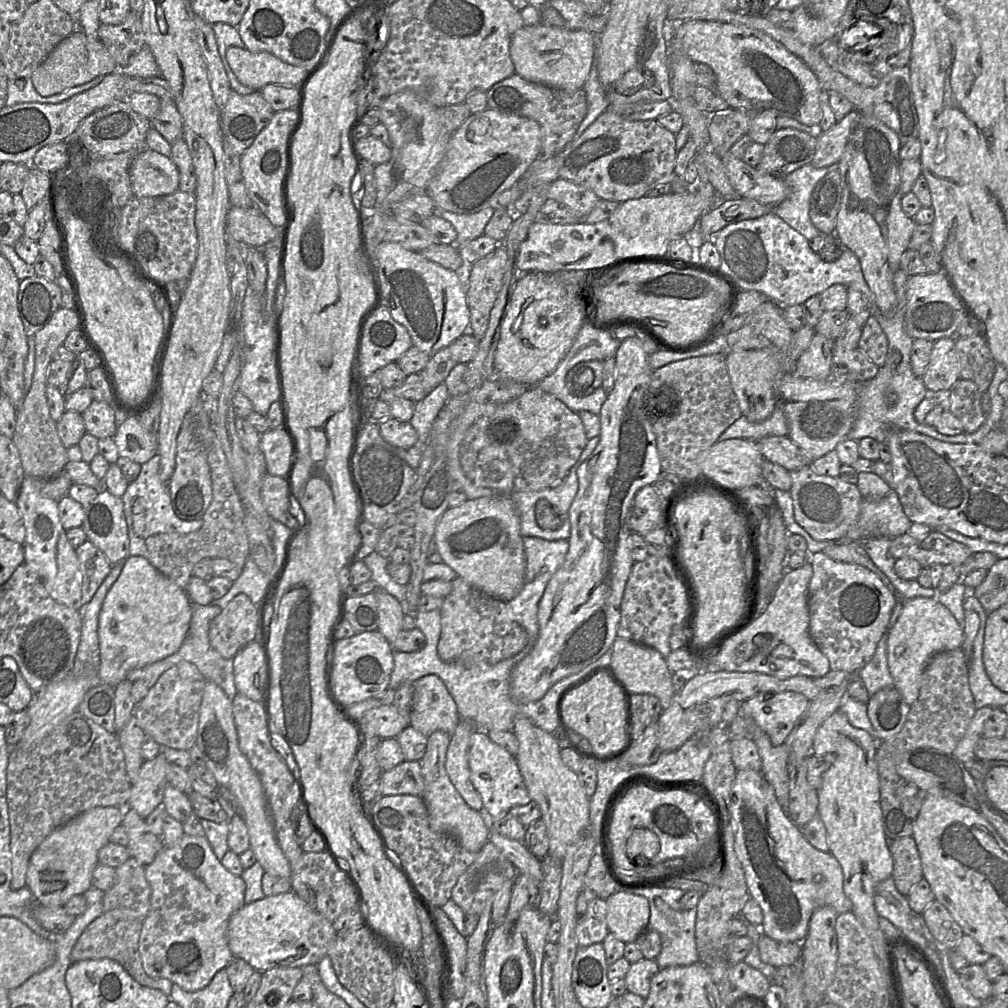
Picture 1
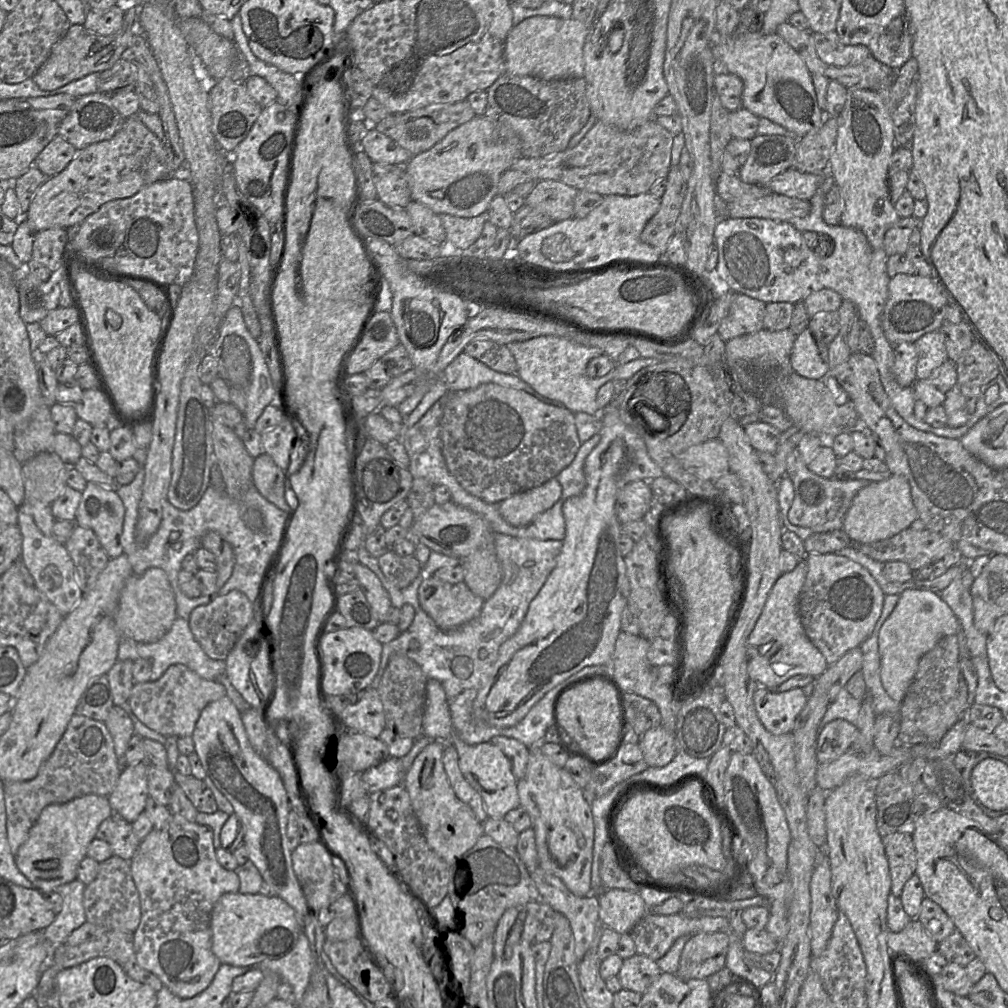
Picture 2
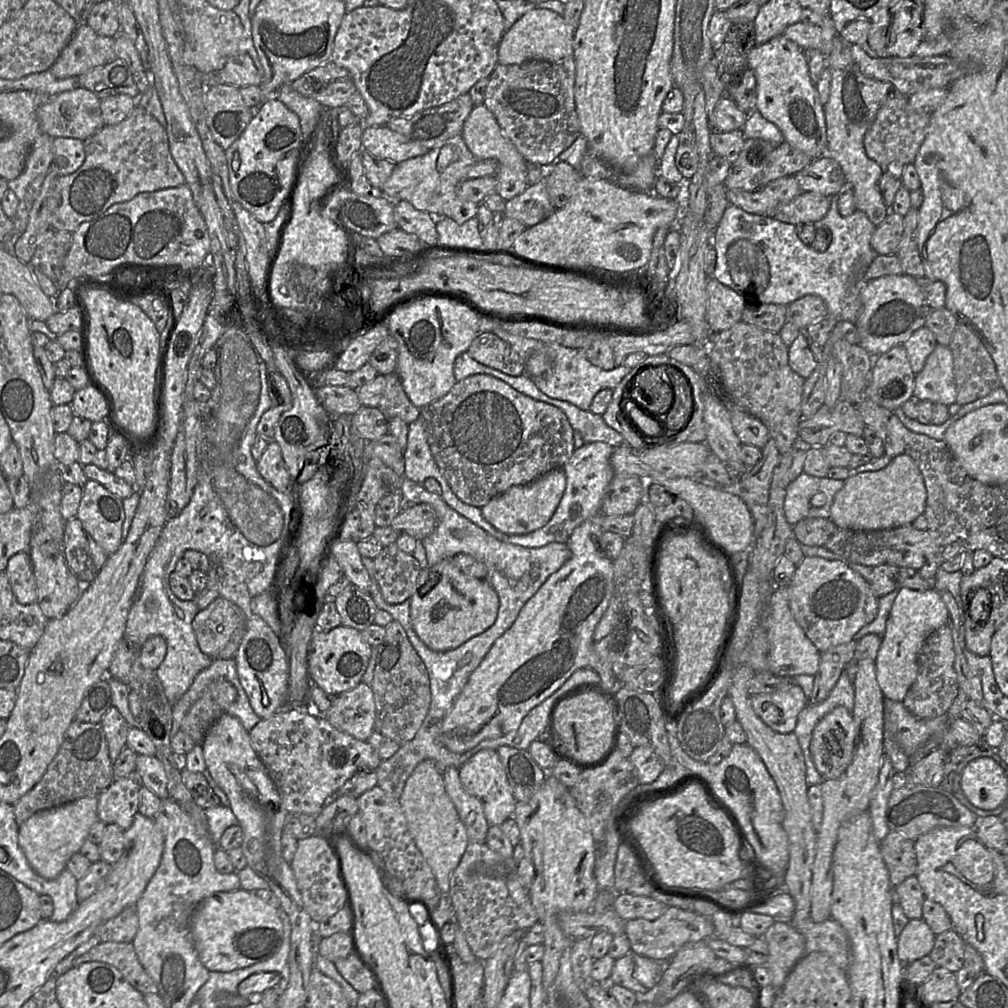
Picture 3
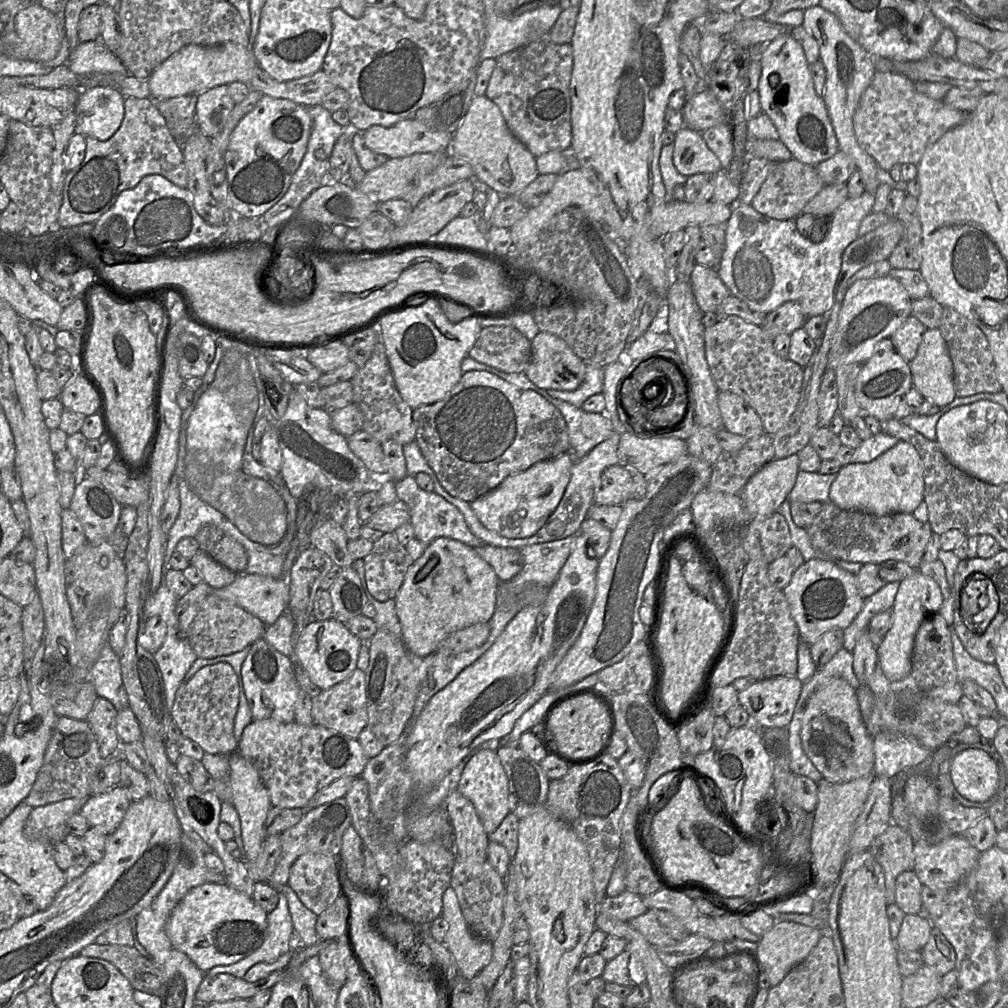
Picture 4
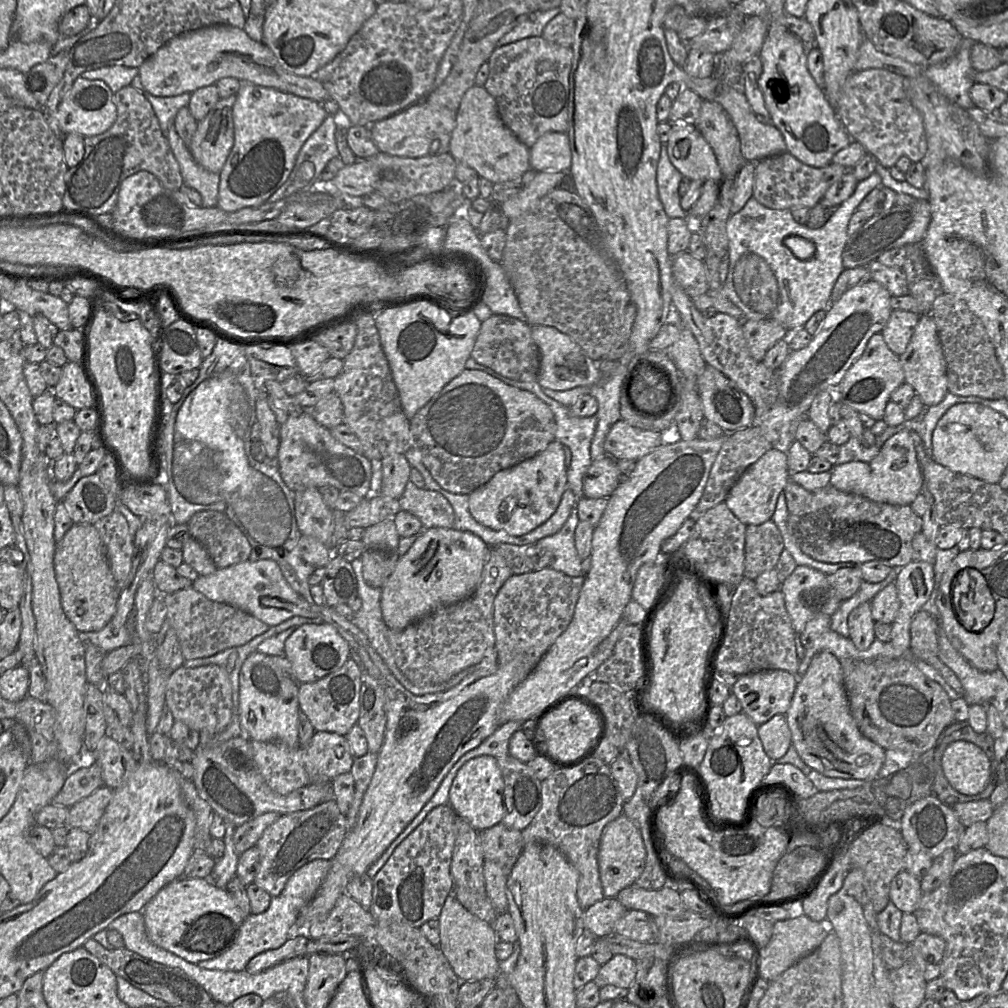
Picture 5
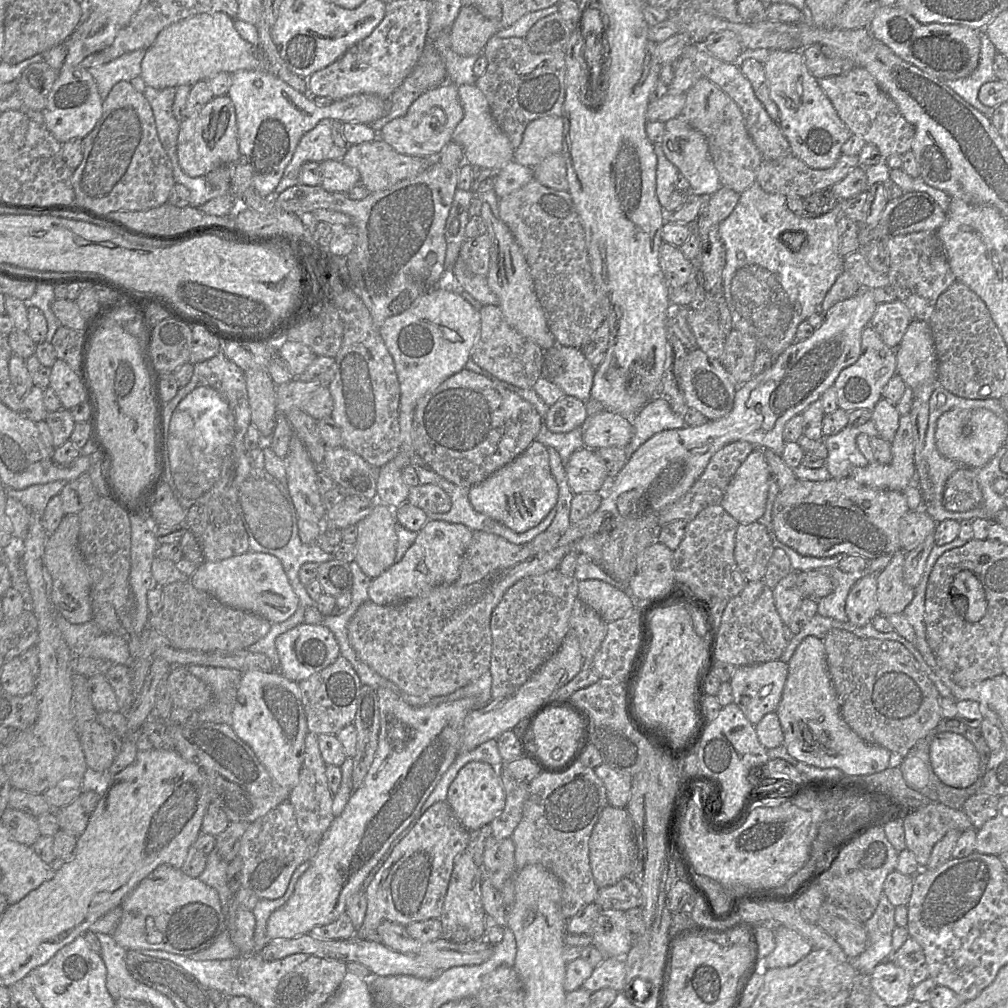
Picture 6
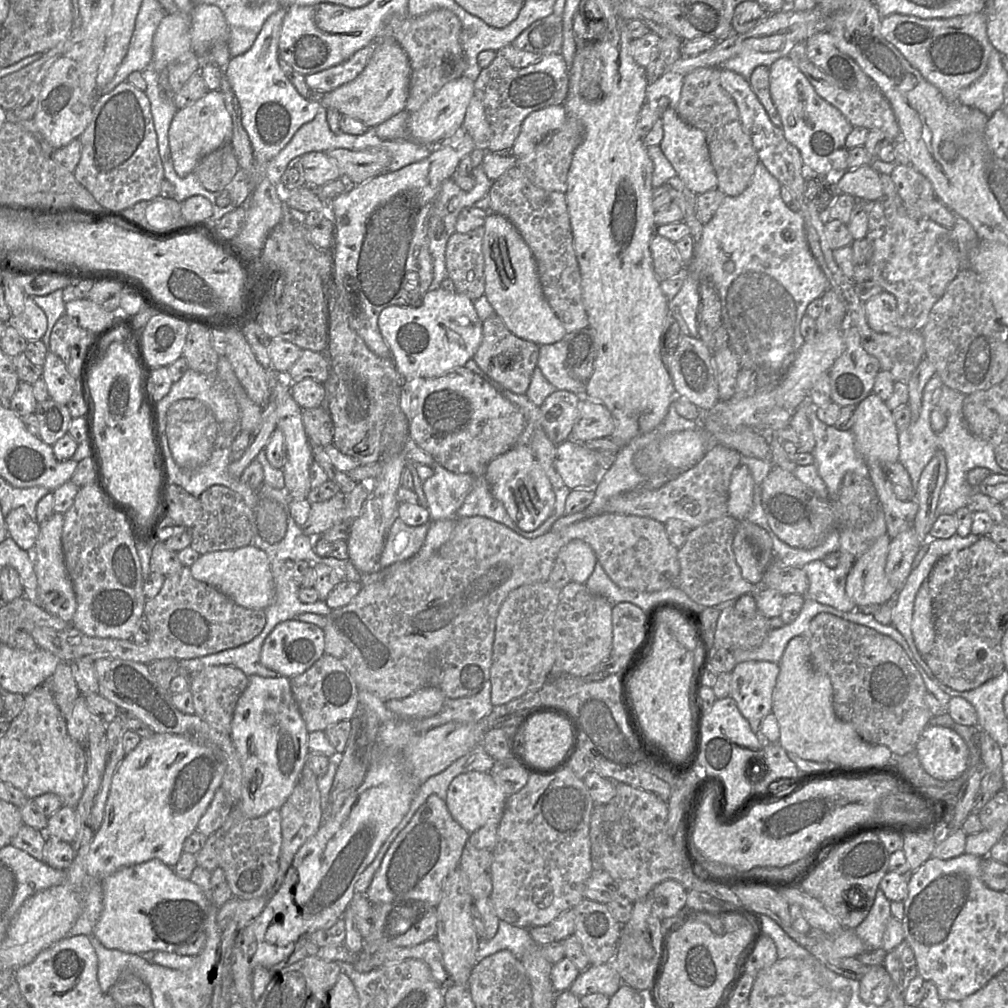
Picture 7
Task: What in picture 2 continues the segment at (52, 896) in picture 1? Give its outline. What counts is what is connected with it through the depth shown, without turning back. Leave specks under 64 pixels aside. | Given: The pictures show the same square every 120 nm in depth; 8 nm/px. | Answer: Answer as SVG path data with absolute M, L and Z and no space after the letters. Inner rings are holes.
M94 794L46 806L17 851L17 868L43 894L54 892L58 886L77 879L78 866L87 856L88 846L95 839L99 825L112 816L107 797Z

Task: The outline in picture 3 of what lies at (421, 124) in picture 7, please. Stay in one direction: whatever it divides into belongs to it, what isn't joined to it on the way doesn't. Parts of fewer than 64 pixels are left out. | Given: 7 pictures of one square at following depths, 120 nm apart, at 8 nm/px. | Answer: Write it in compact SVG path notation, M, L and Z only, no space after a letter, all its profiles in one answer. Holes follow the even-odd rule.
M386 125L364 127L361 143L362 149L373 156L394 164L422 156L430 150L421 143L389 129Z

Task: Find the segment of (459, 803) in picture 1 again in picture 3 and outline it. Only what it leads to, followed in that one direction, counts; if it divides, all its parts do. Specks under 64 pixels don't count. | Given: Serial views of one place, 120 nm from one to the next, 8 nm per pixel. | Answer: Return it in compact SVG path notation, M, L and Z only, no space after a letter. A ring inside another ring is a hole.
M430 760L420 762L407 779L399 799L417 848L431 867L440 894L448 894L450 875L469 843L466 829L446 793L443 774Z

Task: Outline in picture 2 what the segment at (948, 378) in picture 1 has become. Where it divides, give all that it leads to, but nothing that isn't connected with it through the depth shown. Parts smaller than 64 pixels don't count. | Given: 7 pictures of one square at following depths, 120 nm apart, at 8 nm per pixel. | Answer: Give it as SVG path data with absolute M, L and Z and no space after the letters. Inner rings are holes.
M938 330L924 334L914 342L914 346L918 354L916 379L930 377L949 359L944 335Z

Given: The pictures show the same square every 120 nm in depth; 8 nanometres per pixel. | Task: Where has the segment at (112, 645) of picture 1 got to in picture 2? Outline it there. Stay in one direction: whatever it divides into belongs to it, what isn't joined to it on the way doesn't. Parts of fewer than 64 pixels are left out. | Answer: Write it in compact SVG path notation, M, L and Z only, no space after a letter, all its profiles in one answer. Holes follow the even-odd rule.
M149 568L141 575L132 574L121 590L115 612L115 623L121 636L137 642L152 643L163 637L176 619L175 594L166 573Z

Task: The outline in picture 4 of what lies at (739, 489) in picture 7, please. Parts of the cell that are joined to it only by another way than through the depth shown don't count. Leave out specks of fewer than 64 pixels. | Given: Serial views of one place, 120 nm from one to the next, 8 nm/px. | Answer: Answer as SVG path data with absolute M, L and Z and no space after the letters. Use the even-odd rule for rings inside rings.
M797 454L774 458L759 469L740 493L750 518L764 518L775 513L794 487L798 472Z

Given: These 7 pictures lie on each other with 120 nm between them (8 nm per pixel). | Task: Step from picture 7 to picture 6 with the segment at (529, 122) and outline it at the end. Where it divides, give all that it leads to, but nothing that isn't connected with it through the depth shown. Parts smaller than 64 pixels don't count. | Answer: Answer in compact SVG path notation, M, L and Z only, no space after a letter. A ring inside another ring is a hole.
M545 116L531 121L520 146L514 150L514 160L529 168L539 165L553 154L563 153L564 120L562 116Z

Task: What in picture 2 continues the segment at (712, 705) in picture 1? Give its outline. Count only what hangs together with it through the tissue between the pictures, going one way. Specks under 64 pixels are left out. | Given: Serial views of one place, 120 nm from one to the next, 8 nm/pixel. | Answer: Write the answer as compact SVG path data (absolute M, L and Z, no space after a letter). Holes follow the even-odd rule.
M659 725L639 736L638 745L648 767L664 767L677 753L676 728L673 733Z

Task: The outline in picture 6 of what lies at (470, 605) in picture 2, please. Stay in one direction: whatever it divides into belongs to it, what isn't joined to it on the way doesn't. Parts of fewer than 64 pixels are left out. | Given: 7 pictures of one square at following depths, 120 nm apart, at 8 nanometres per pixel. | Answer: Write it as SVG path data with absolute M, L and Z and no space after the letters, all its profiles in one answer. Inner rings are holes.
M429 519L402 559L371 580L369 600L378 605L400 604L420 597L439 585L453 583L459 577L462 558L472 535L473 531L463 524Z

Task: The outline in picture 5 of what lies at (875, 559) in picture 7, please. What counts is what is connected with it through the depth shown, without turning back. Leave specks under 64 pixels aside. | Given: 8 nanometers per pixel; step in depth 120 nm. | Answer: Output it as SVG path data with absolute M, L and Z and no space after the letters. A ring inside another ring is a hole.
M865 602L853 609L848 616L849 638L859 651L867 650L874 642L874 623L871 602Z

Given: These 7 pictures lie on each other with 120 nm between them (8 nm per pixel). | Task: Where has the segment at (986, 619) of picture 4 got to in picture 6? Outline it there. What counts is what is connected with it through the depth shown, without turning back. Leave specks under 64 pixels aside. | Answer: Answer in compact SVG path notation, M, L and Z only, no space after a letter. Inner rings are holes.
M962 571L955 576L950 593L954 606L966 621L975 623L983 618L986 602L983 592L970 572Z

